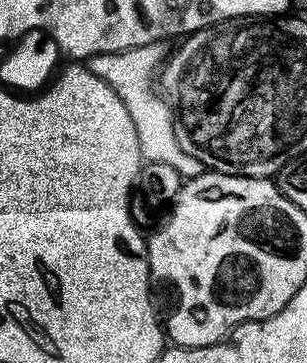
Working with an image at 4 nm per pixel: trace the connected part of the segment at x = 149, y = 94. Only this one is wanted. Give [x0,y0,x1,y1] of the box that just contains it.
[88,42,204,179]

